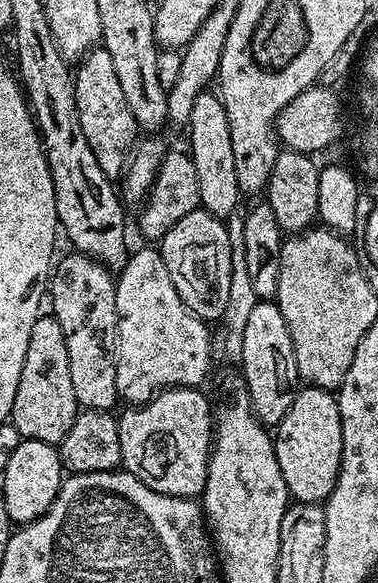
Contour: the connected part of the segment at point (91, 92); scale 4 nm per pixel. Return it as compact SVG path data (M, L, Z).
M99 45L83 56L74 68L73 74L77 113L81 121L81 130L85 133L85 141L89 141L89 149L93 149L97 165L101 165L101 173L105 173L112 181L118 180L126 171L127 161L131 157L131 152L135 150L137 124L128 102L125 101L116 67L112 64L112 58L106 49Z

